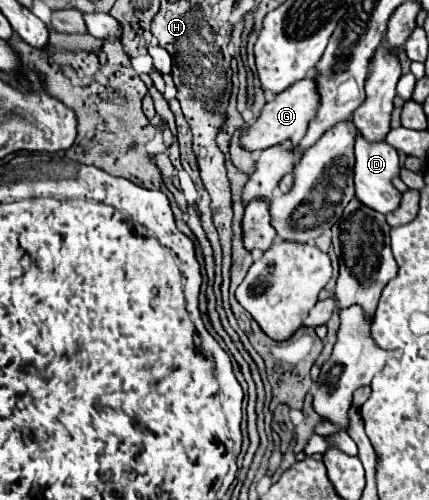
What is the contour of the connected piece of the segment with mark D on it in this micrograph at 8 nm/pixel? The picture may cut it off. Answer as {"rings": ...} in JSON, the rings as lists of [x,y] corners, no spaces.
{"rings":[[[362,133],[356,135],[356,145],[354,145],[354,155],[356,155],[356,165],[354,165],[354,183],[356,183],[356,197],[380,211],[380,213],[390,213],[390,211],[396,211],[400,207],[400,201],[402,201],[402,193],[392,185],[392,179],[400,175],[400,157],[398,157],[398,151],[388,145],[384,139],[378,141],[378,143],[370,143],[364,139]]]}

